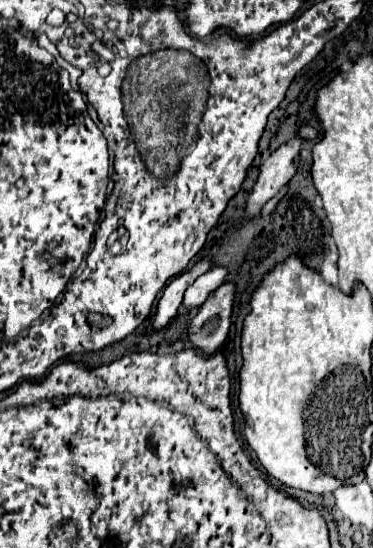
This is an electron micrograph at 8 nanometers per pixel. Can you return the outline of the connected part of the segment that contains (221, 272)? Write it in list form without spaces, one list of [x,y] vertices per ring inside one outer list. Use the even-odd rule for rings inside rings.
[[[213,266],[209,272],[199,276],[195,284],[185,292],[185,306],[201,306],[223,282],[227,276],[227,266]]]

